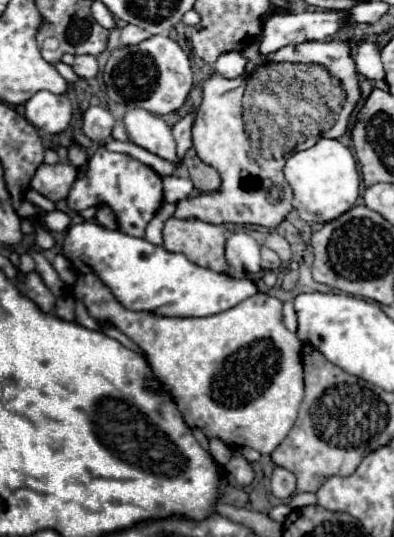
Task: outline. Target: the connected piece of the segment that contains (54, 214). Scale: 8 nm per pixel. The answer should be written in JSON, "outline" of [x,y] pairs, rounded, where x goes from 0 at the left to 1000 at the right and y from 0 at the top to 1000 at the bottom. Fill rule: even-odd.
{"outline":[[[129,393],[124,400],[114,400],[114,423],[124,430],[165,430],[175,423],[175,404],[155,393]]]}

